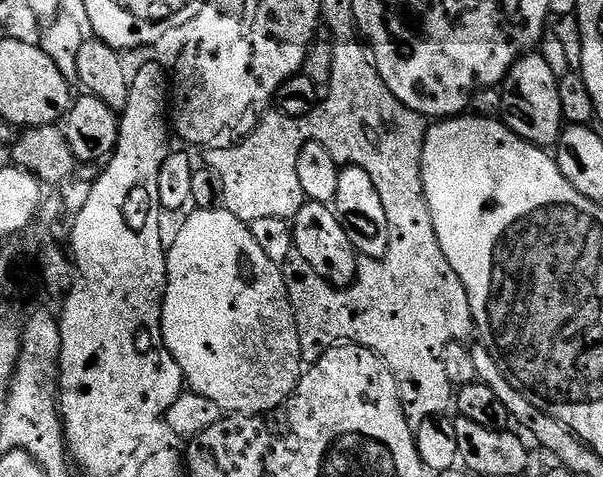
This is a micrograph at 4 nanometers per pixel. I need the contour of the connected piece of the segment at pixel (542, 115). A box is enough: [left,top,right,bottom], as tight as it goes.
[499,51,563,146]

